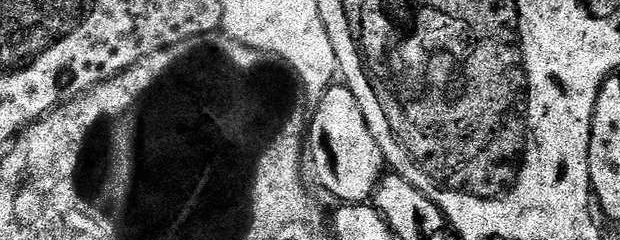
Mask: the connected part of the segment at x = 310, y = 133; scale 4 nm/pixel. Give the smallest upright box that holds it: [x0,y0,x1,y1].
[306,86,385,203]

